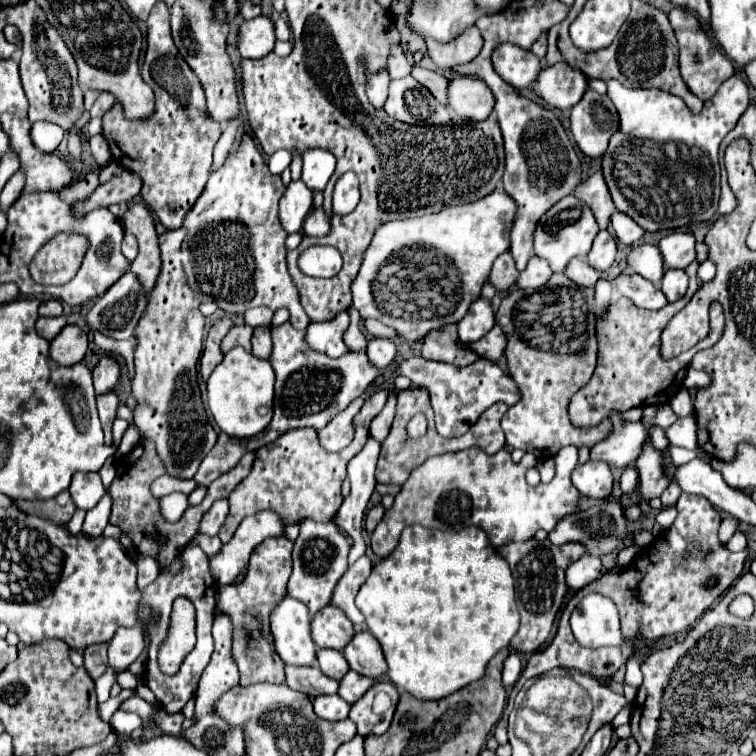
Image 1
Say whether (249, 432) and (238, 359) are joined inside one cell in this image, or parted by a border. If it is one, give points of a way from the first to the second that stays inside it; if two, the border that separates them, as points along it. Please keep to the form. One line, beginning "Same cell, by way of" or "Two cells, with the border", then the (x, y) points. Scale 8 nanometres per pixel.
Same cell, by way of (251, 428), (246, 390)

